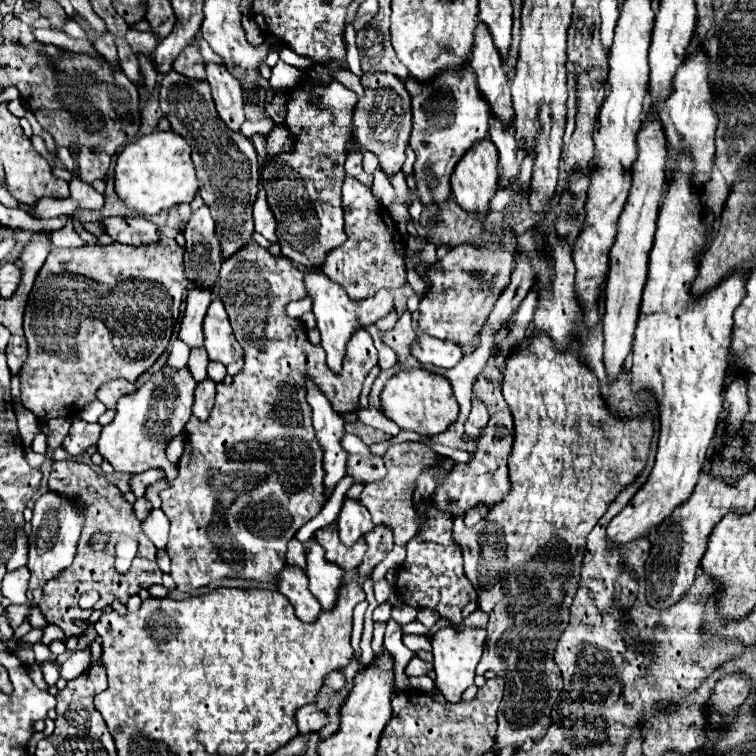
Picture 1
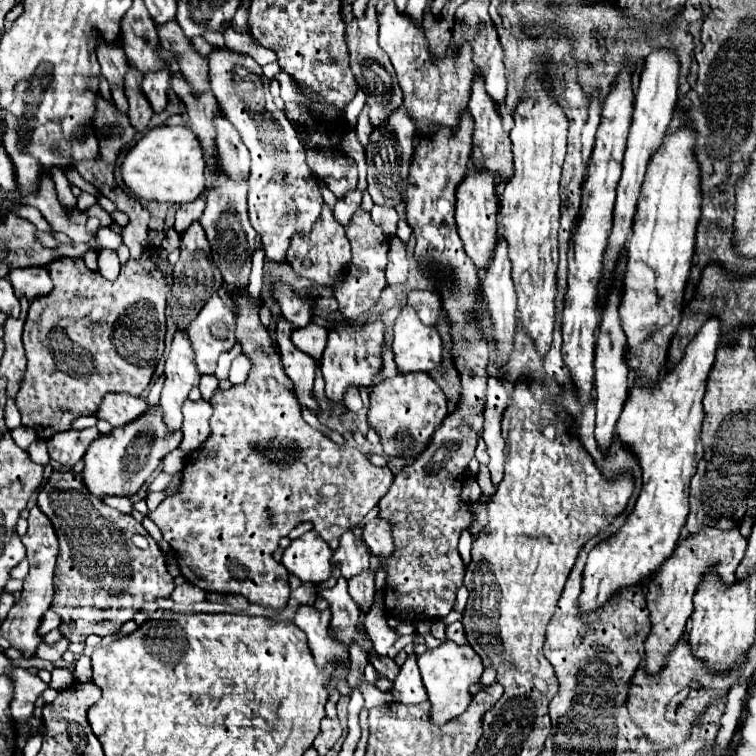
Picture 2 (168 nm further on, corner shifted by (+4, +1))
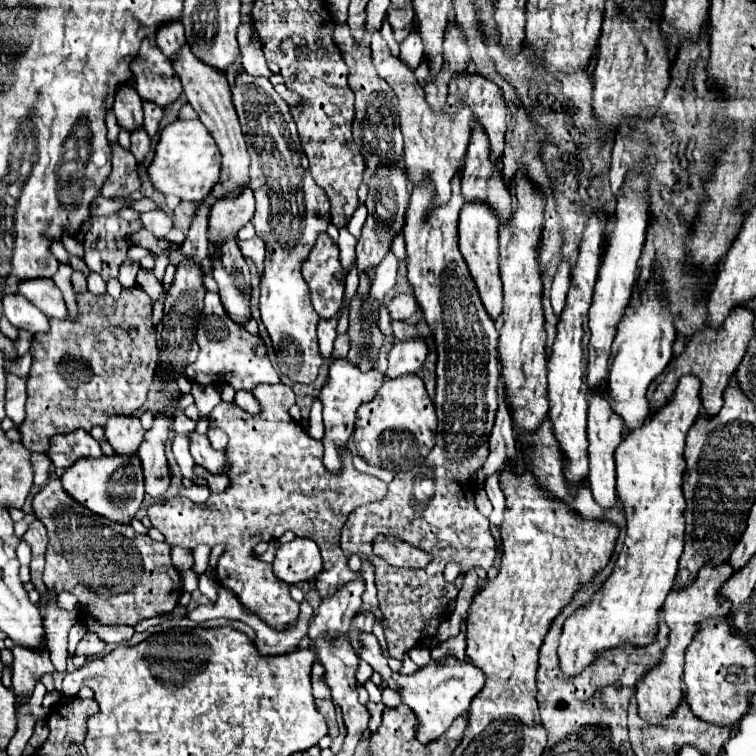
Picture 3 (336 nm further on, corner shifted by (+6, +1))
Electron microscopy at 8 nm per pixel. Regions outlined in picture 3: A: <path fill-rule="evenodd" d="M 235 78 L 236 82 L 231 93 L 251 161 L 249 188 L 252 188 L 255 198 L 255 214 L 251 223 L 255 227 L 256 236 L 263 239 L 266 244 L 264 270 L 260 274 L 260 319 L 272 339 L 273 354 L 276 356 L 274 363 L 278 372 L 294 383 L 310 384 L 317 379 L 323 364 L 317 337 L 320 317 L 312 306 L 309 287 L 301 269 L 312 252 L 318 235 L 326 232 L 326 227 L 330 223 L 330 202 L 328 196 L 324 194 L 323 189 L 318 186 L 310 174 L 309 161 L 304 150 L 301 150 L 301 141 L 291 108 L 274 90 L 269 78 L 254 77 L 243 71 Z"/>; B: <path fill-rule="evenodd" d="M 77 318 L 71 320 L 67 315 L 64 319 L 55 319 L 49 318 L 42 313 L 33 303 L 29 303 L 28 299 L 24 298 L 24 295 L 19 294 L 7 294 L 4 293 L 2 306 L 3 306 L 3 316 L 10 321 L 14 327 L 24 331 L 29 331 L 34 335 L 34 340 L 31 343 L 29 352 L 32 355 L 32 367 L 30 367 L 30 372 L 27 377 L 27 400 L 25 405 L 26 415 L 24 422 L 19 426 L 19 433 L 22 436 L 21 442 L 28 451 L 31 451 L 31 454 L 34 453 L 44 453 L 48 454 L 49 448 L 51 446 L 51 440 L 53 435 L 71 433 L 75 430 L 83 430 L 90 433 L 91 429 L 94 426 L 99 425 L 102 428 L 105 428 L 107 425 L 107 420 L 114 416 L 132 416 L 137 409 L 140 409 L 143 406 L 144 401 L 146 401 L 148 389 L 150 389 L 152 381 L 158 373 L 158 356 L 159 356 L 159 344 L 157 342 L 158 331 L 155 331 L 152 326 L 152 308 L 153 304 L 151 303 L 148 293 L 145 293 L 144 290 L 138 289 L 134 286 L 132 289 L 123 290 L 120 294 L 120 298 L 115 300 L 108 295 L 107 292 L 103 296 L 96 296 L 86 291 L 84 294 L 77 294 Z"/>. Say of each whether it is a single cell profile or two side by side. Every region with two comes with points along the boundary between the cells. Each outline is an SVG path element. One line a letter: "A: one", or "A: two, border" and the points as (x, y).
A: one
B: two, border (49, 318), (48, 329), (45, 332), (34, 335)

